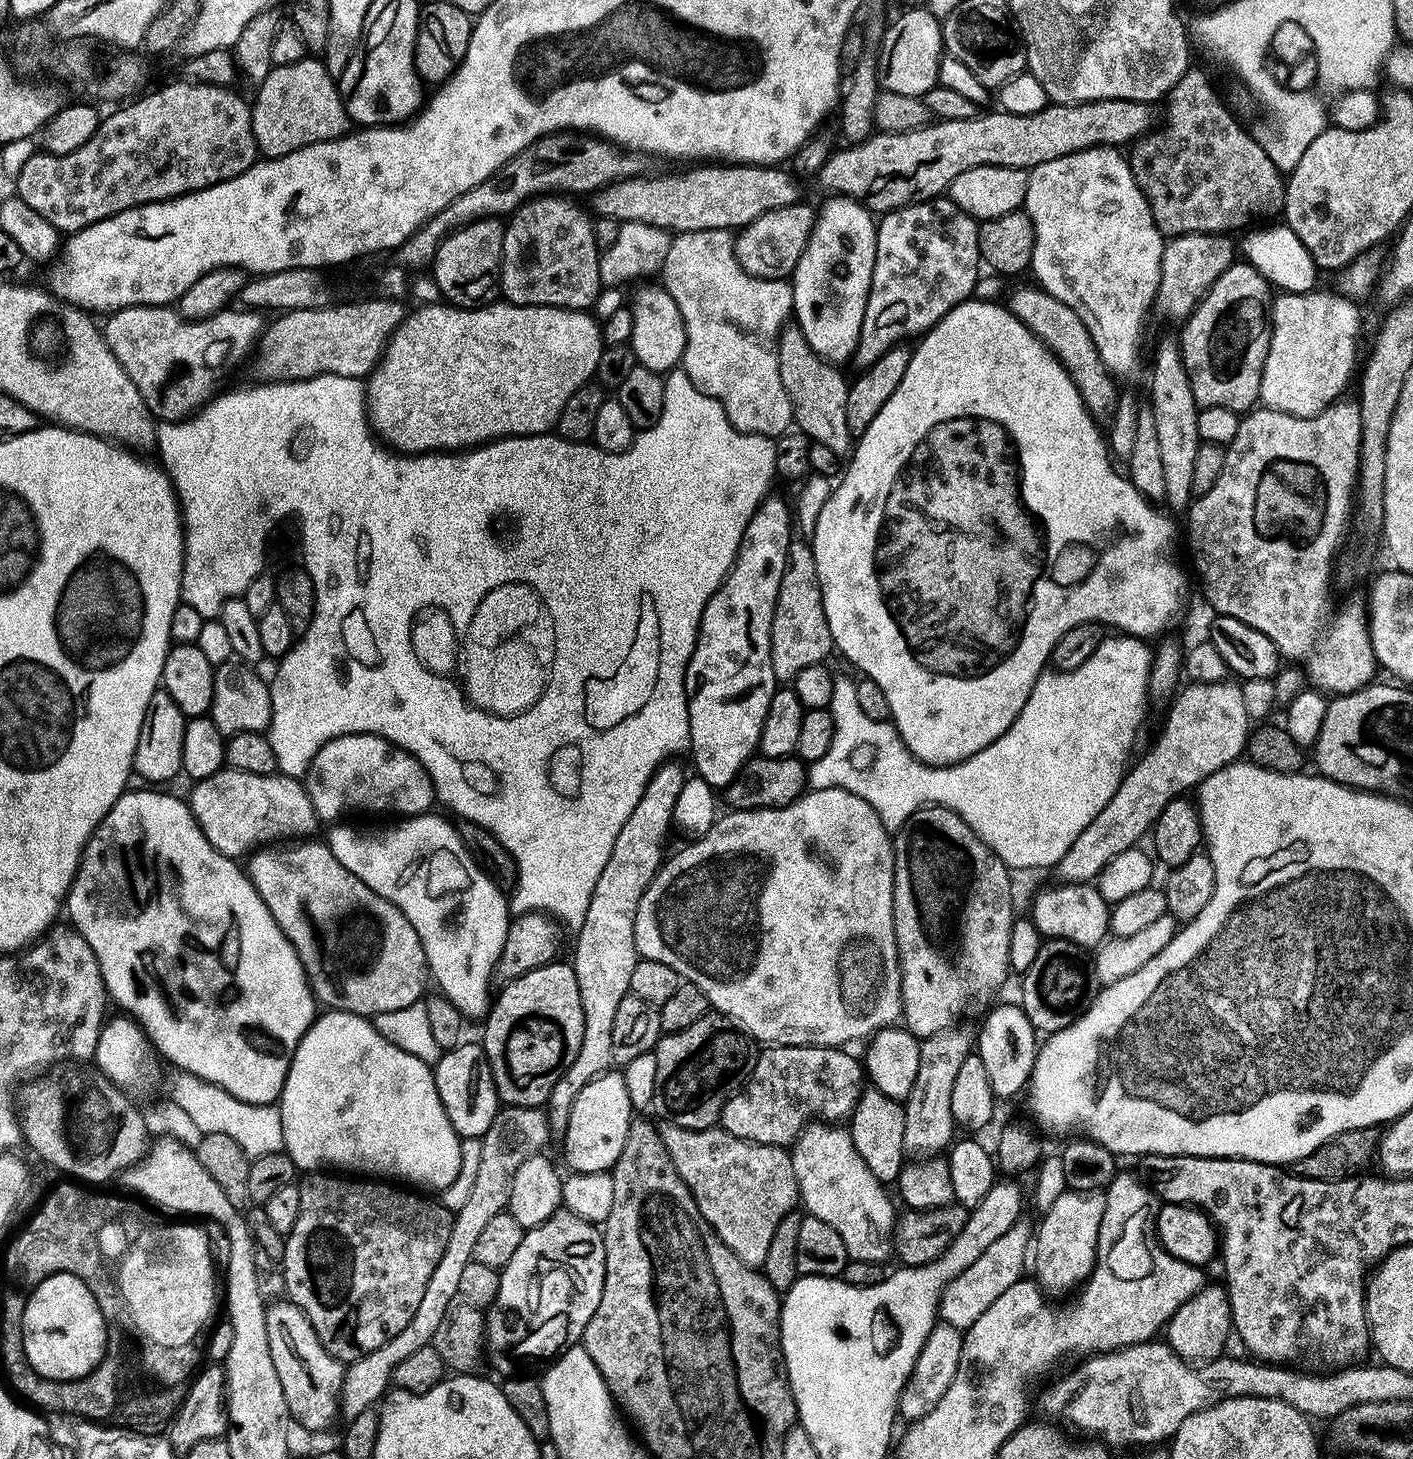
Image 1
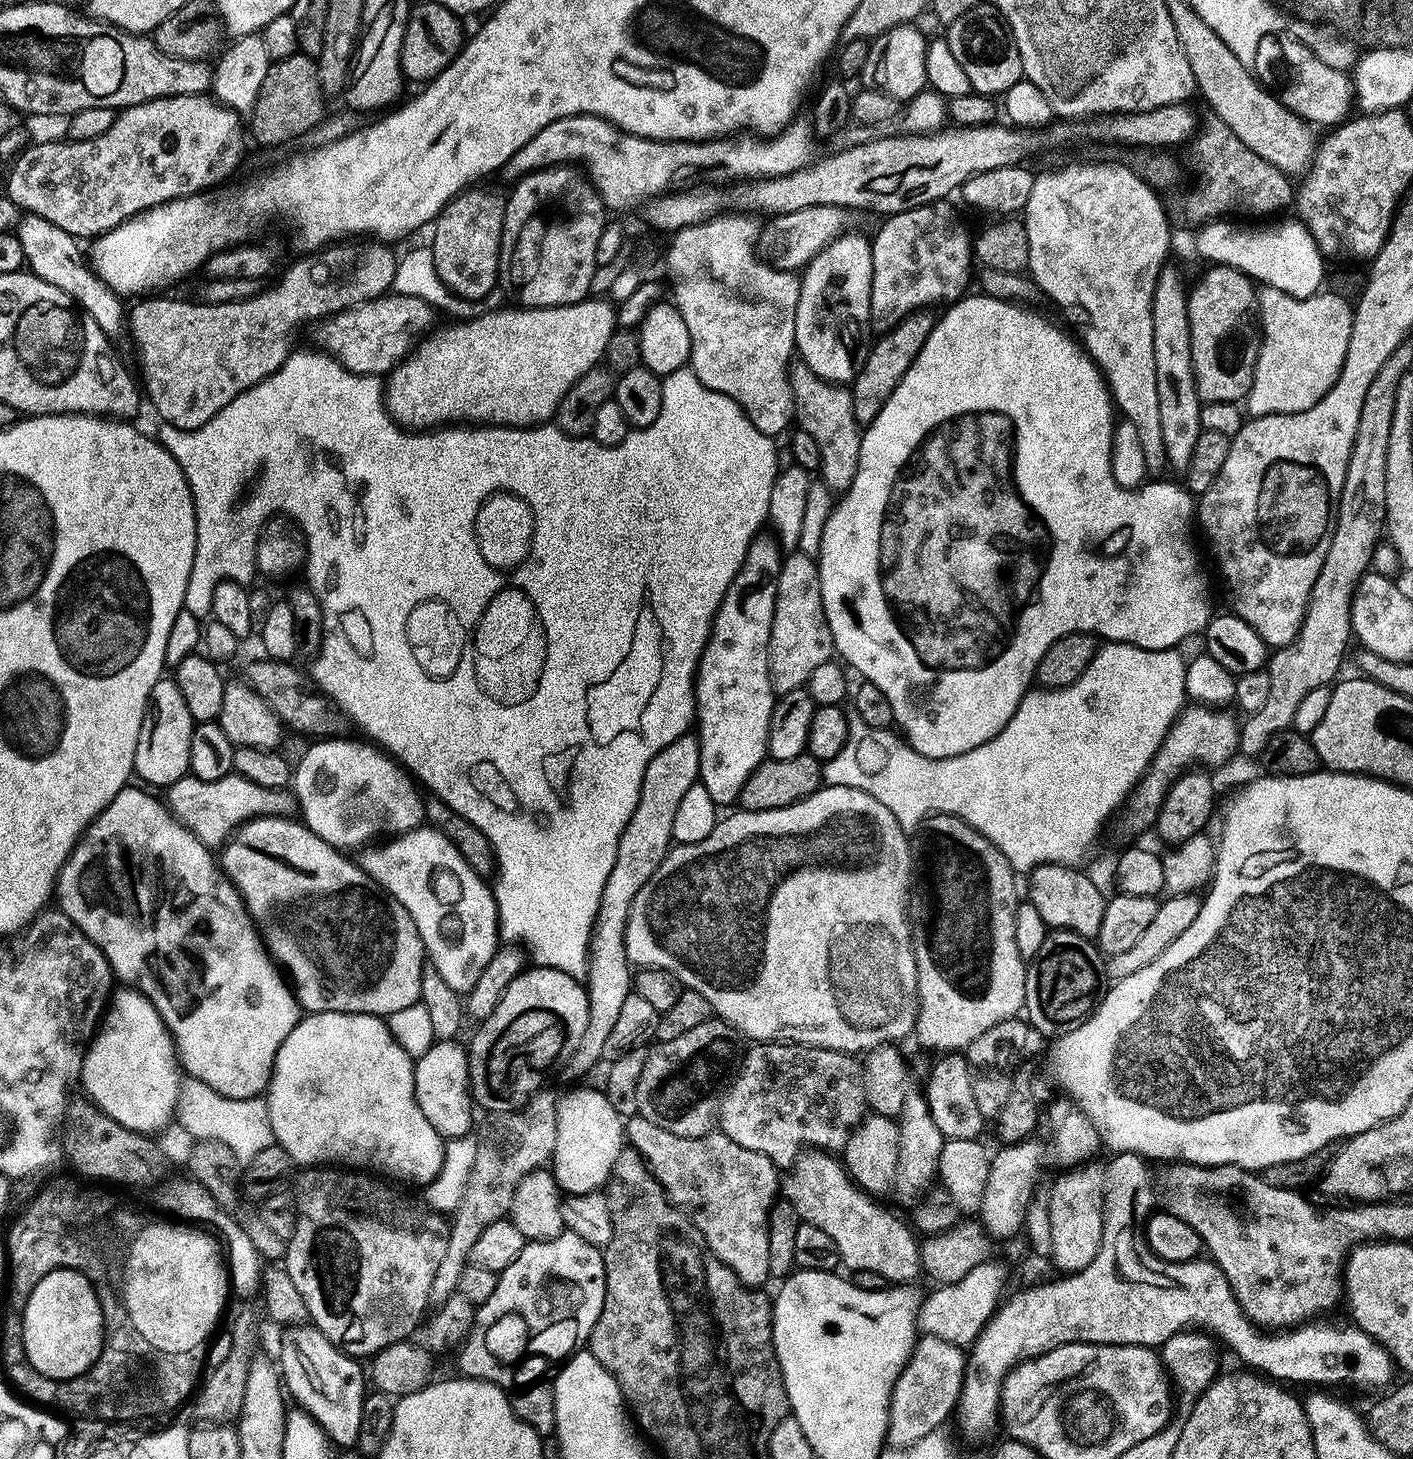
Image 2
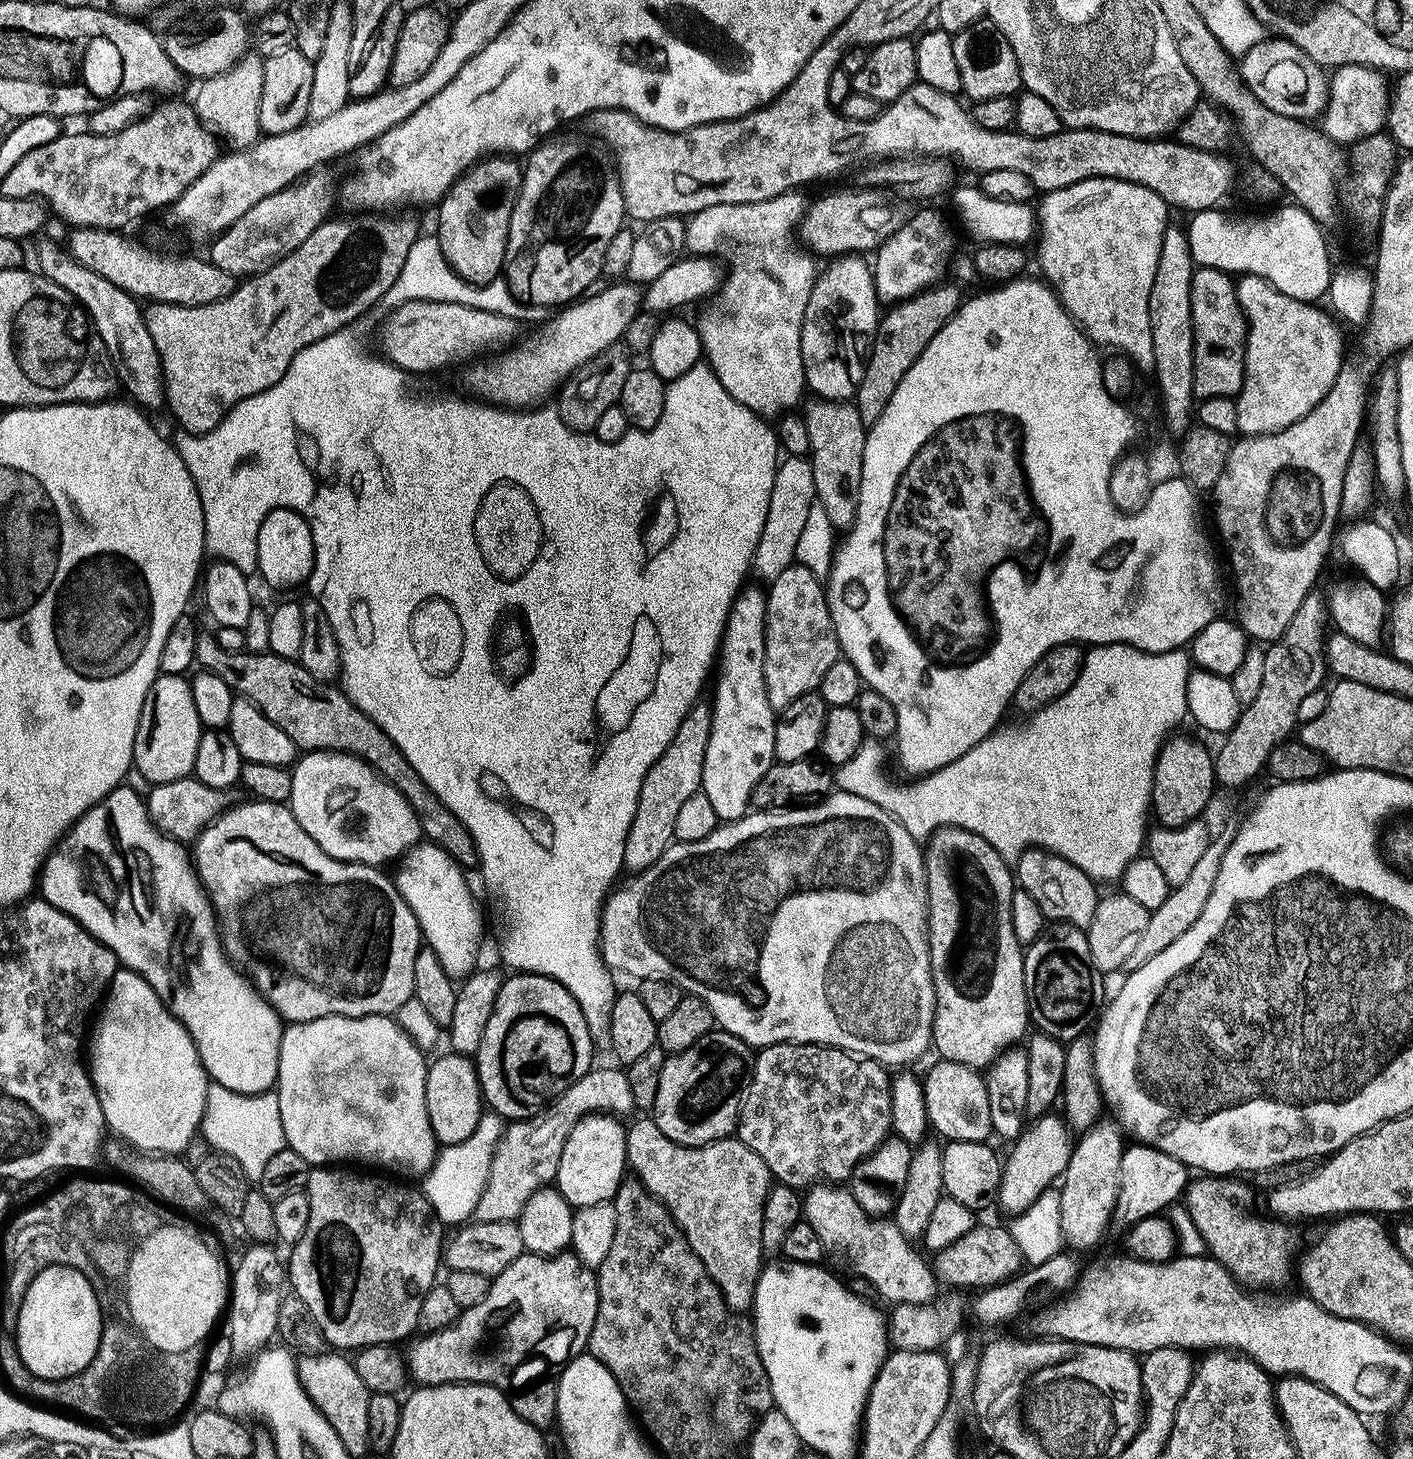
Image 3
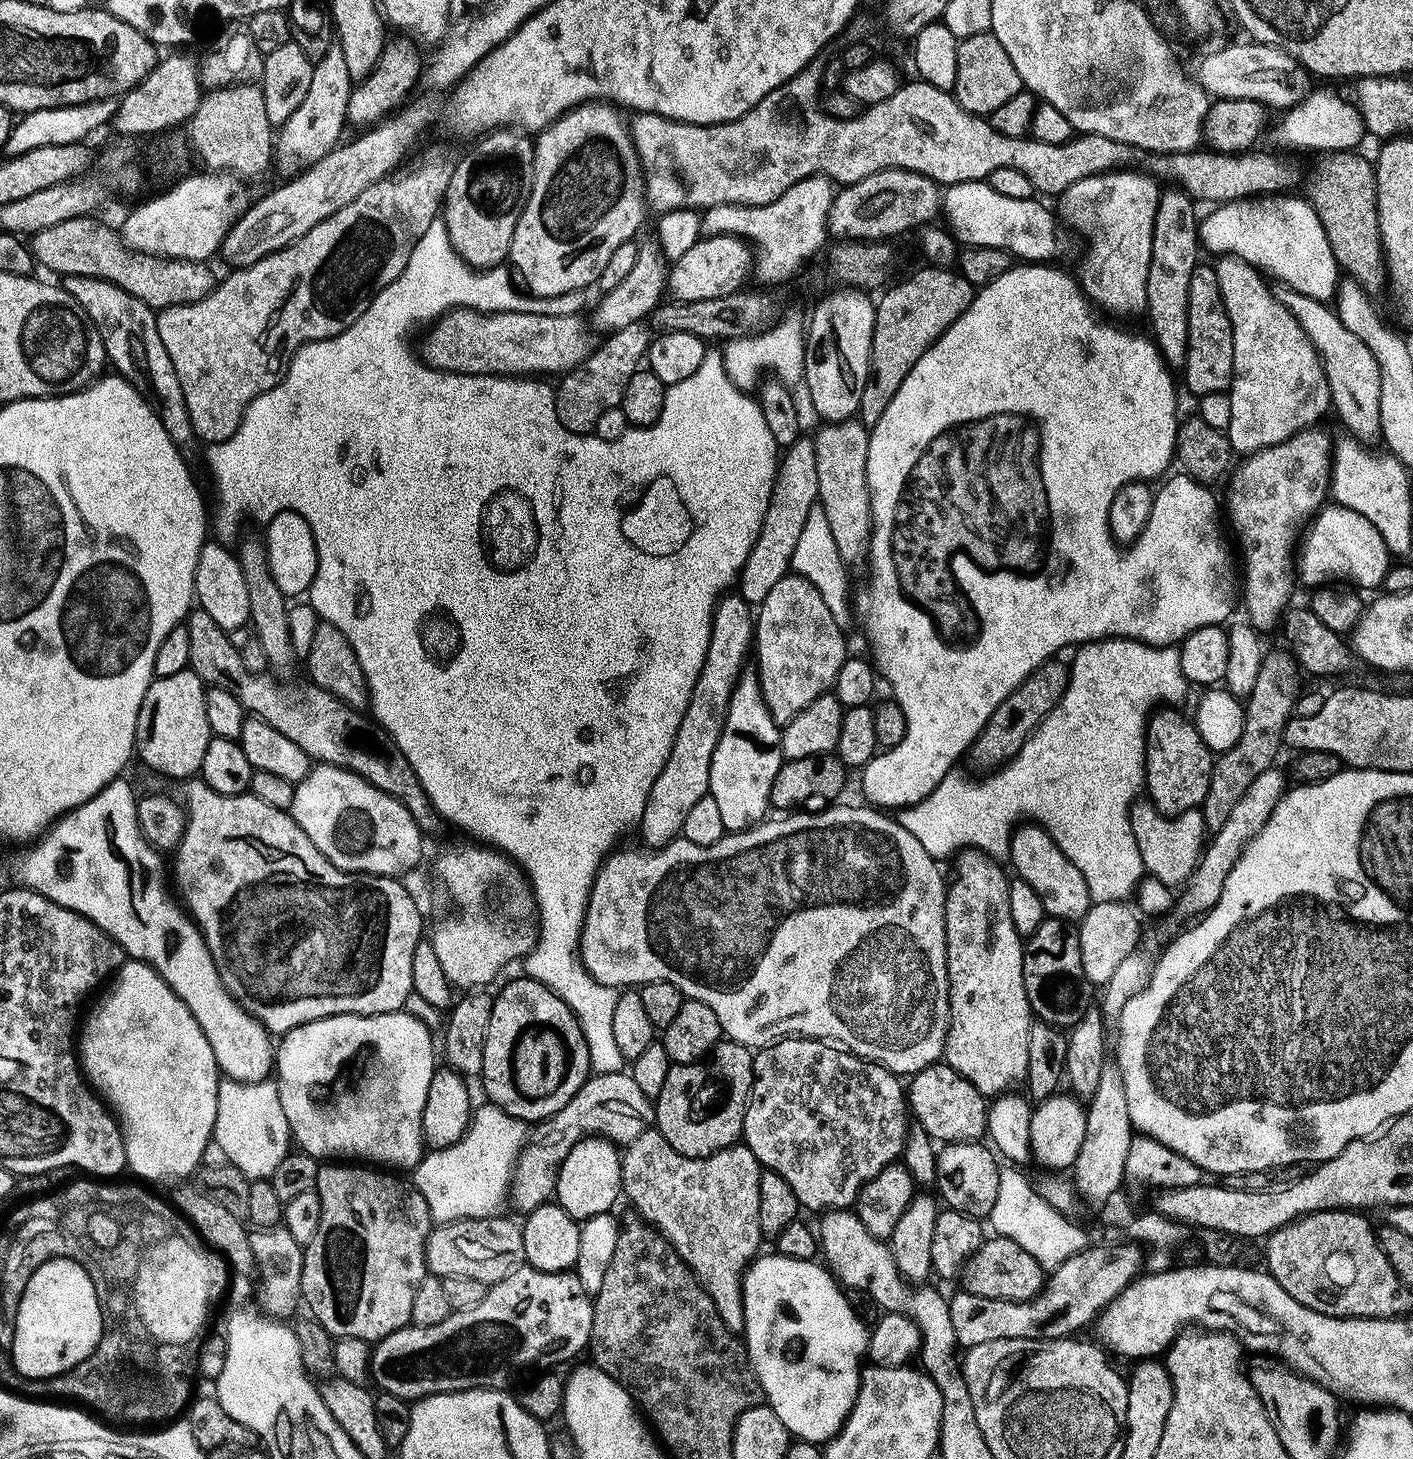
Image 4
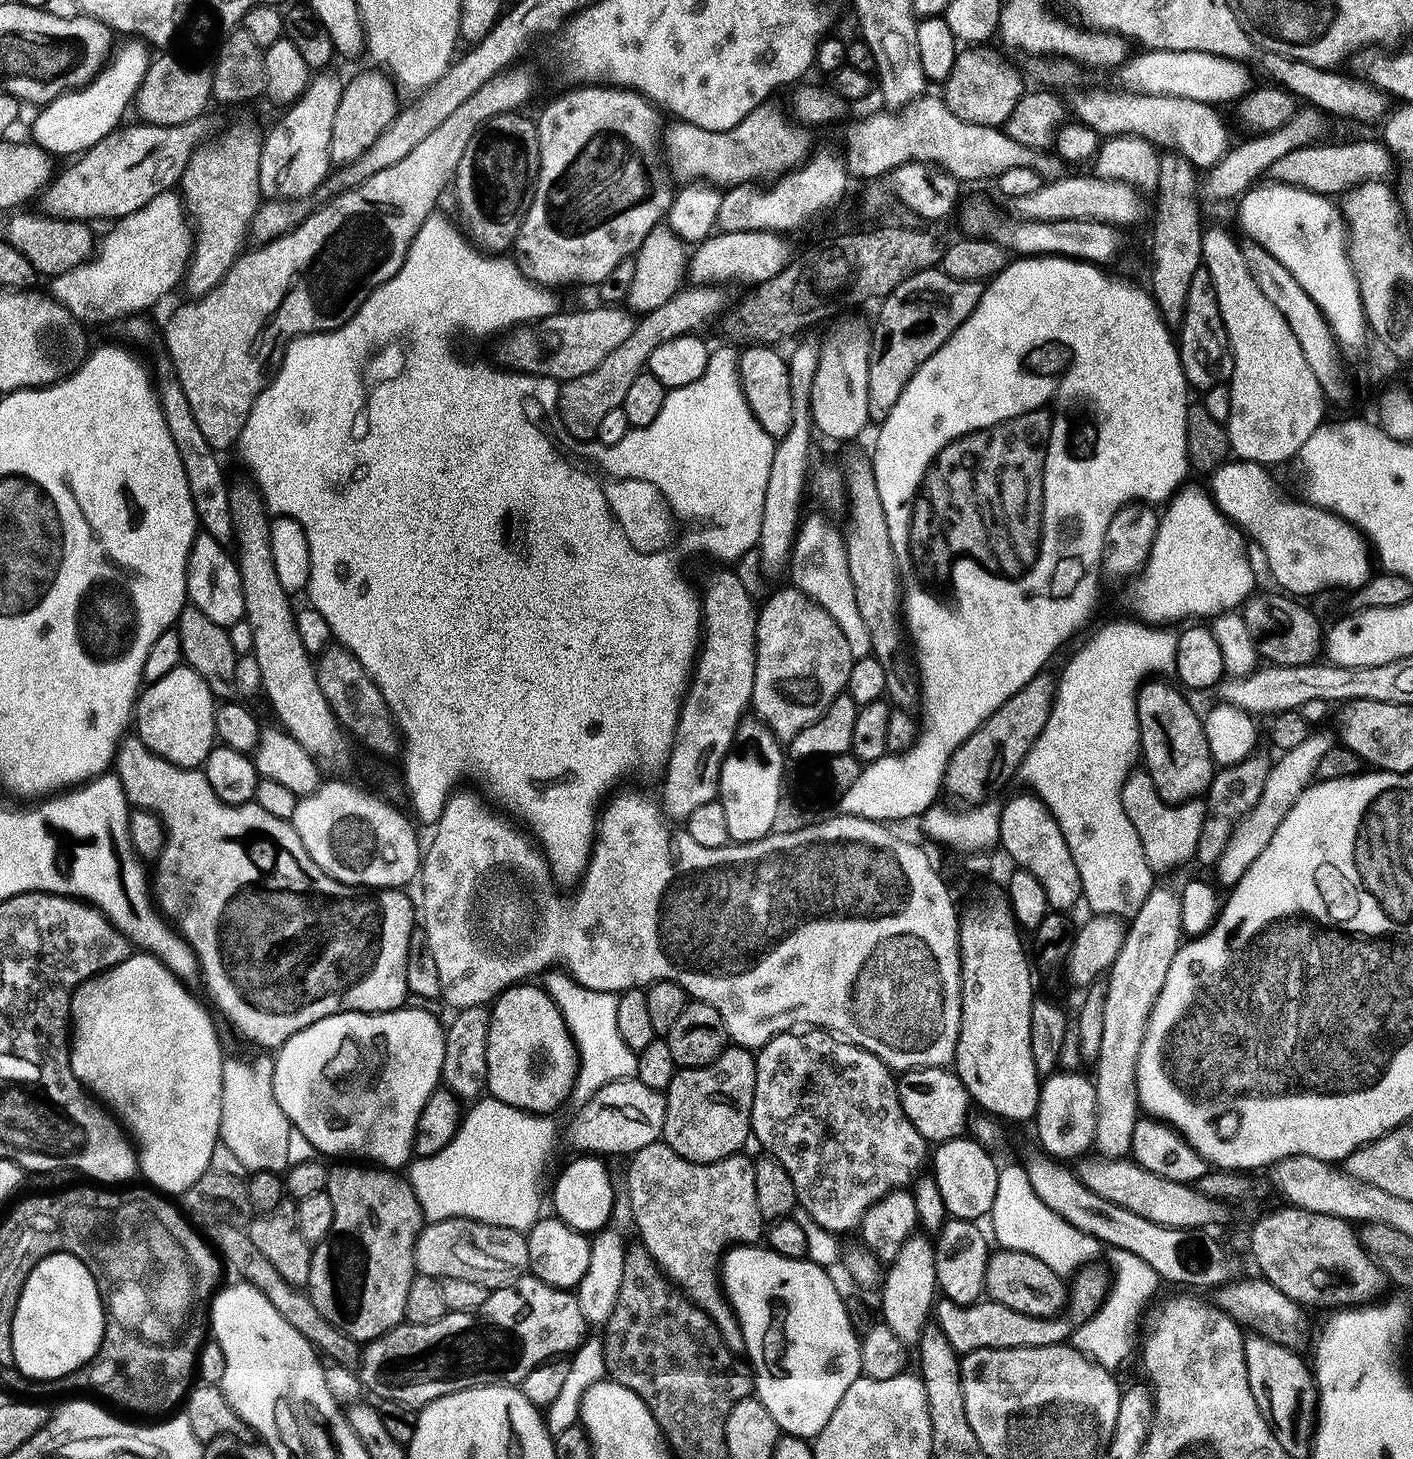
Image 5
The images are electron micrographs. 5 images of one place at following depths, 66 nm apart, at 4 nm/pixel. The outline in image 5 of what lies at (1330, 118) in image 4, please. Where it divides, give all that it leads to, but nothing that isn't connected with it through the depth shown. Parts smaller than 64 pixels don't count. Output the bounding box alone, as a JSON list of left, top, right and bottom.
[1198,106,1322,201]

